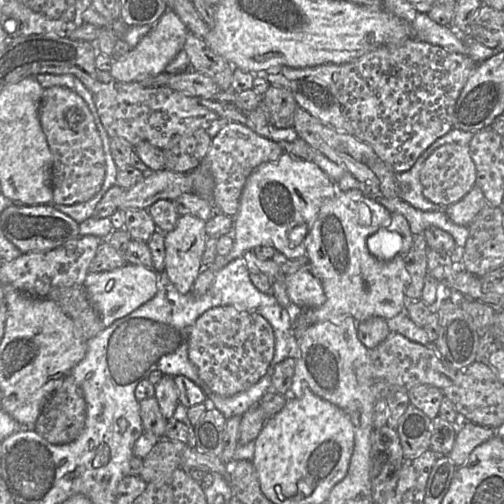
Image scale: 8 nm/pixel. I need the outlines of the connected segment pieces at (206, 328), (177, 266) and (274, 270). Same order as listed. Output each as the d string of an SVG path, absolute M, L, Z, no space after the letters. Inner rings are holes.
M217 306L195 321L189 336L188 357L205 387L223 397L243 392L267 372L275 353L273 328L261 315L234 306Z
M192 215L179 217L175 228L165 234L165 270L181 294L188 294L203 269L201 259L208 239L205 222Z
M246 251L242 258L247 264L249 273L262 274L267 277L271 294L280 306L288 308L292 303L286 291L286 275L272 260L259 260L252 251Z

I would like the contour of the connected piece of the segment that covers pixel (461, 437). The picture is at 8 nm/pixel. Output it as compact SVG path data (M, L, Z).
M464 420L458 424L453 448L449 454L456 467L463 465L470 453L480 444L495 436L493 428L482 427L471 421Z

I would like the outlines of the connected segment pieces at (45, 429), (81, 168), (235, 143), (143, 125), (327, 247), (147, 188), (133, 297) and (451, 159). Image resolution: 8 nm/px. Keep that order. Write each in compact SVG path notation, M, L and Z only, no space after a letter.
M70 374L44 405L35 431L51 444L68 444L82 433L86 415L83 391Z
M54 86L44 90L39 118L53 156L53 203L74 205L93 198L102 188L106 176L103 144L86 102L74 91Z
M227 122L211 139L209 150L200 163L200 168L207 168L215 182L212 197L214 212L220 211L234 219L248 176L260 164L277 160L282 152L282 148L277 142L258 135L241 123Z
M115 79L109 83L101 83L98 92L92 94L100 120L110 137L120 137L135 146L141 141L147 141L164 150L176 145L183 135L196 130L207 130L211 123L219 118L218 114L202 106L200 98L186 96L168 86L143 87L137 81L123 83Z
M352 189L348 191L338 191L337 194L329 199L326 199L318 212L317 218L305 238L306 243L306 257L314 269L314 273L320 279L326 296L325 303L318 308L303 309L298 316L298 322L304 322L305 325L313 325L318 322L333 318L338 315L350 315L356 323L367 320L371 317L377 316L385 320L394 318L399 313L405 310L405 257L399 253L391 260L384 260L373 256L366 245L367 238L377 232L380 228L386 228L392 223L391 213L378 201L365 196L360 190Z
M162 169L146 174L135 186L125 190L118 210L148 209L158 200L173 201L184 193L193 193L192 173Z
M127 263L113 271L89 272L83 285L104 326L108 327L116 320L135 311L156 295L158 291L158 272L153 268Z
M444 144L434 150L420 172L424 197L445 208L461 200L476 185L476 167L468 145Z

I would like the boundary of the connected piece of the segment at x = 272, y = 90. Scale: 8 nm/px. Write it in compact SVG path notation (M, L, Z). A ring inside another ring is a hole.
M270 84L262 101L270 113L272 125L276 128L293 127L298 104L290 90Z

